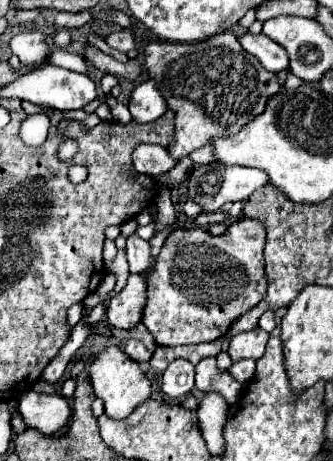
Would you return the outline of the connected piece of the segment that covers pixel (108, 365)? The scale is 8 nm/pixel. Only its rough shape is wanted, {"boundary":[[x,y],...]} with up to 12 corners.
{"boundary":[[119,347],[87,363],[113,419],[151,395],[151,381]]}

